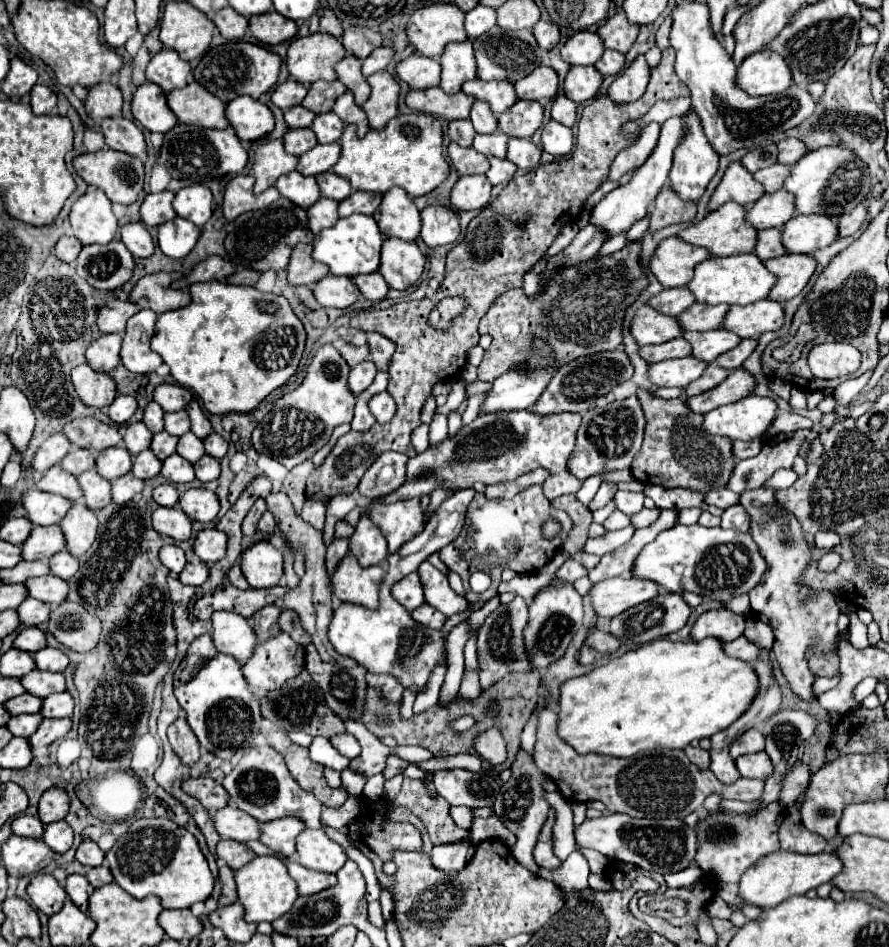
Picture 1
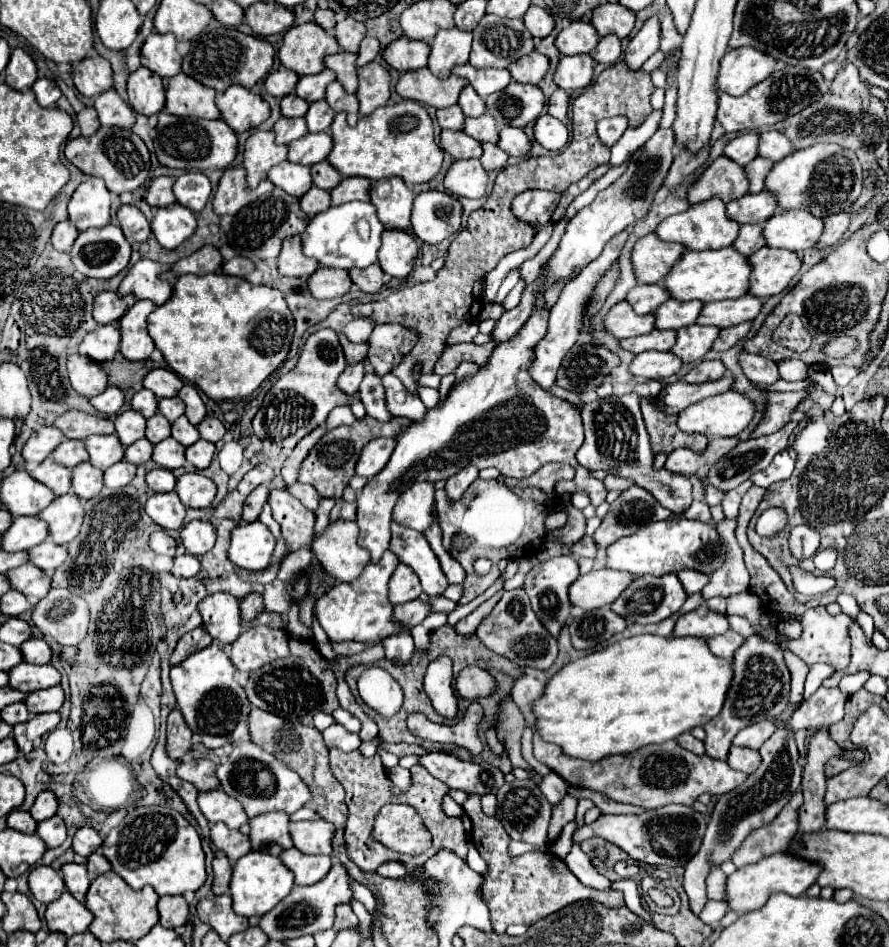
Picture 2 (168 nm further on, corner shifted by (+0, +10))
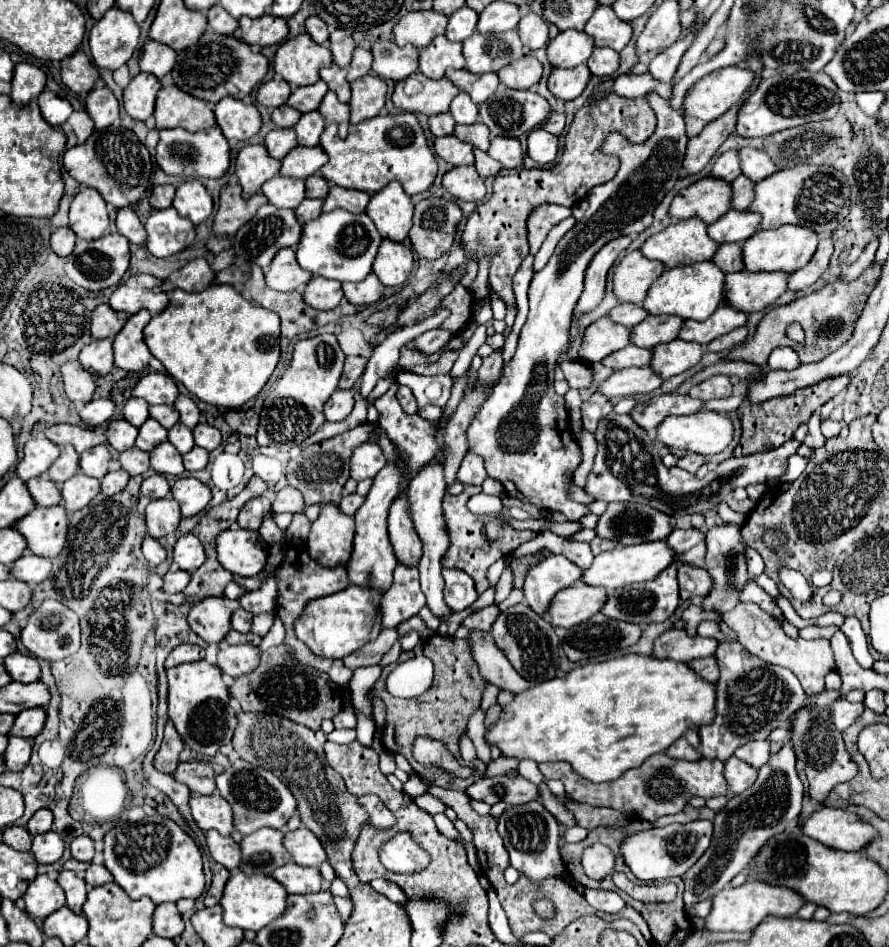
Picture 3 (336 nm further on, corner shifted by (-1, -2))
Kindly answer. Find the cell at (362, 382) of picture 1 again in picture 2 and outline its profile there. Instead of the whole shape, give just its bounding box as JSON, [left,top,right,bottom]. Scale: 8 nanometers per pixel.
[337,363,365,395]

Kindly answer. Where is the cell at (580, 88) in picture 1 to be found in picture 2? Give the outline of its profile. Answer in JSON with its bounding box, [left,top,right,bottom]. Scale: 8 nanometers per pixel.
[553,55,593,93]

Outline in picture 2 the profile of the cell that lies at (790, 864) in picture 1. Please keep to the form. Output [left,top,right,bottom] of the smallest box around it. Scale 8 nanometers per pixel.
[725,853,819,915]

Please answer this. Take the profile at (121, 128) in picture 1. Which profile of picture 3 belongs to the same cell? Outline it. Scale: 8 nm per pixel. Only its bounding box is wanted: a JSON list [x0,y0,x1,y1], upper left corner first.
[86,85,118,129]

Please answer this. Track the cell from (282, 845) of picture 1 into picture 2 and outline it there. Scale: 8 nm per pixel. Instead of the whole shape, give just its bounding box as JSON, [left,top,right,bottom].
[249,813,293,855]

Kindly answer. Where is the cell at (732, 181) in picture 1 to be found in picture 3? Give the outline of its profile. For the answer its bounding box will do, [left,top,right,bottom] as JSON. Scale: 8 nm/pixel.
[670,177,732,225]

